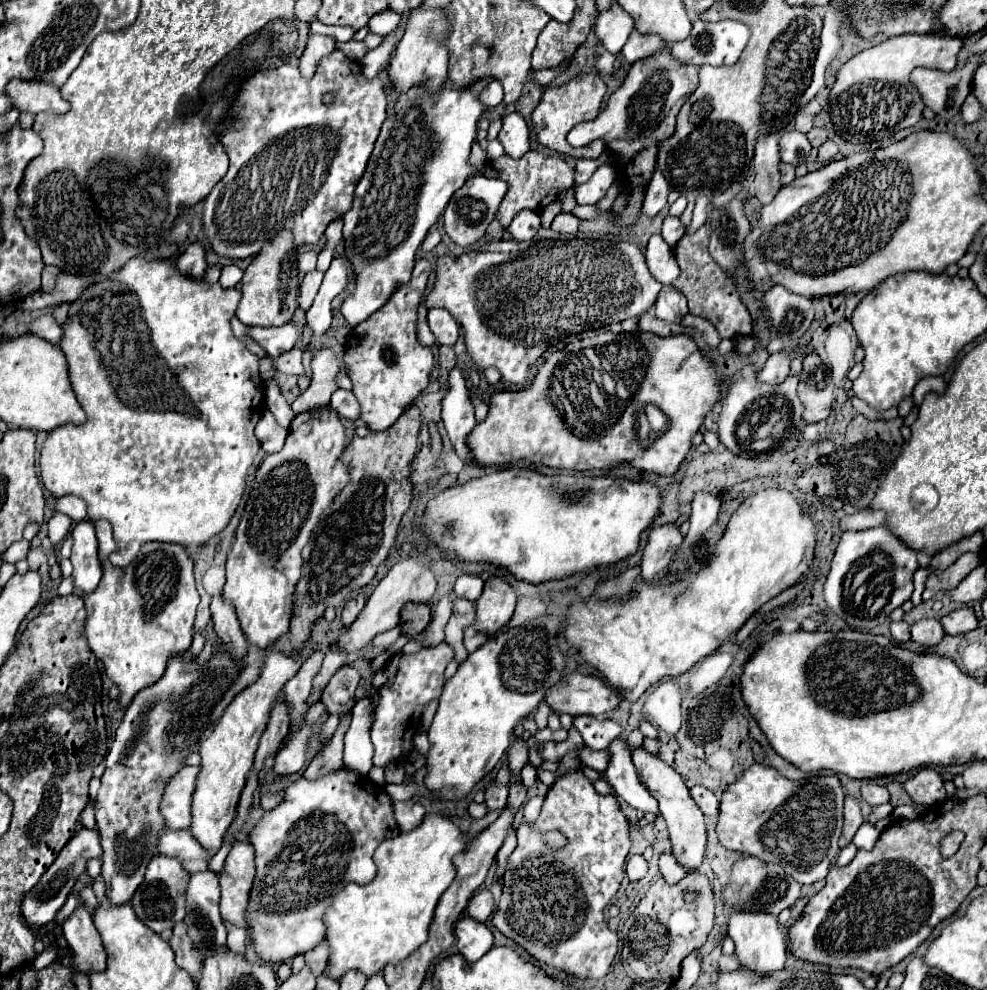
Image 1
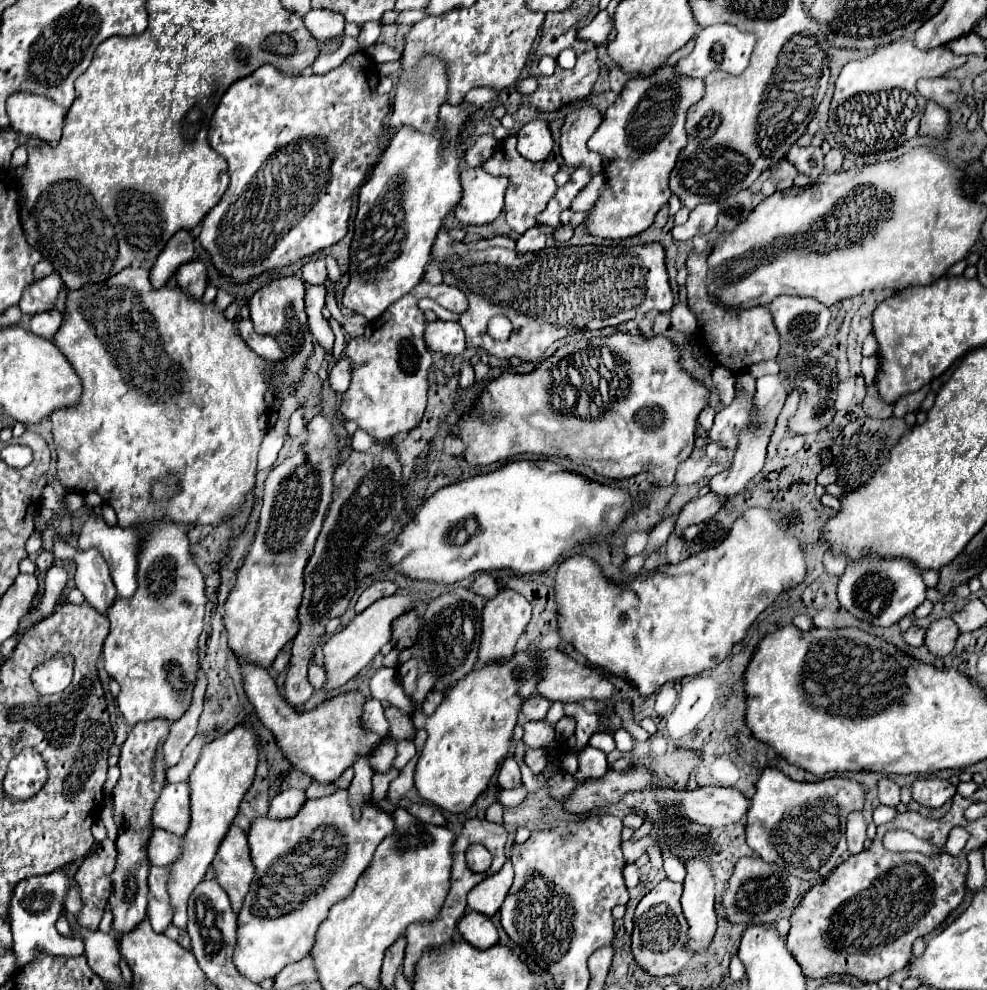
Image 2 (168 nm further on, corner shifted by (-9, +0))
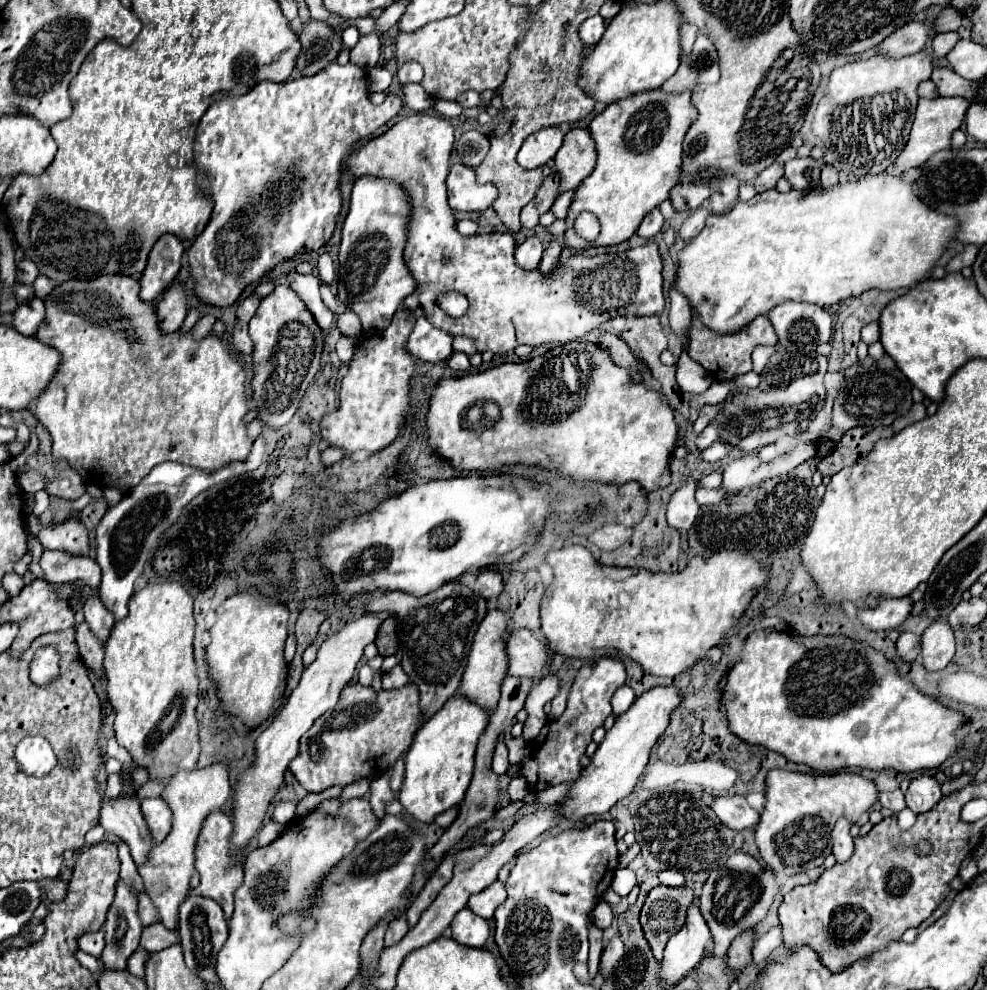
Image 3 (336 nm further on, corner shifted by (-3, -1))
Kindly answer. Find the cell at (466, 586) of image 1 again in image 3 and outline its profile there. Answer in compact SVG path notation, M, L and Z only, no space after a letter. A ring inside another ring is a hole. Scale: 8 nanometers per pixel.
M484 570L478 574L474 590L482 596L482 598L496 598L504 588L502 582L502 574L494 572L494 570Z

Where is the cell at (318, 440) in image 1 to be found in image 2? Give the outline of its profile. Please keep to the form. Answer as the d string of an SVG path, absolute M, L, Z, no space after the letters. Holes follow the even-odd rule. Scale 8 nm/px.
M320 413L308 423L308 439L302 445L302 451L294 453L292 457L284 459L278 467L274 467L264 483L264 505L256 529L254 543L238 569L236 585L228 595L226 601L226 613L224 613L224 627L228 633L228 645L236 655L248 657L250 661L260 663L262 667L270 667L276 659L278 651L296 637L300 625L298 625L298 607L302 601L304 591L304 567L308 563L308 557L312 555L314 541L322 529L322 521L326 517L326 511L334 497L334 469L340 465L340 445L338 445L338 433L334 423L328 415Z

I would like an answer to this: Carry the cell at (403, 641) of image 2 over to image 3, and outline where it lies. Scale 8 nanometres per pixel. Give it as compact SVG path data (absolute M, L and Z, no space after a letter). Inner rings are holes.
M390 616L386 618L380 628L378 628L378 636L376 636L376 646L378 646L378 652L382 656L390 656L396 652L398 648L398 640L396 640L396 618Z

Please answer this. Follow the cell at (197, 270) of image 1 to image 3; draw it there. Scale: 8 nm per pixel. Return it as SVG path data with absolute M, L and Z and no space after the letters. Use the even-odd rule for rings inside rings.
M172 284L164 296L158 300L156 304L156 314L158 314L158 326L160 330L166 332L174 332L182 326L184 318L186 318L186 292L184 286L180 284Z

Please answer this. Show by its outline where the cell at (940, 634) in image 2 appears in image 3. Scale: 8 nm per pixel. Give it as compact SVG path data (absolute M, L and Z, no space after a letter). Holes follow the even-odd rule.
M946 620L932 622L922 634L922 664L928 672L944 670L954 656L954 632Z

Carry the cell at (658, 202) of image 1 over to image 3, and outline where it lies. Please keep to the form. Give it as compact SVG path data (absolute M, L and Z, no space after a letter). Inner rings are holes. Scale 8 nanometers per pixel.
M654 208L652 212L646 214L646 218L642 220L642 224L640 224L640 228L636 230L636 234L638 234L640 238L650 240L650 238L654 238L654 236L662 230L662 226L664 226L664 216L660 214L658 208Z

